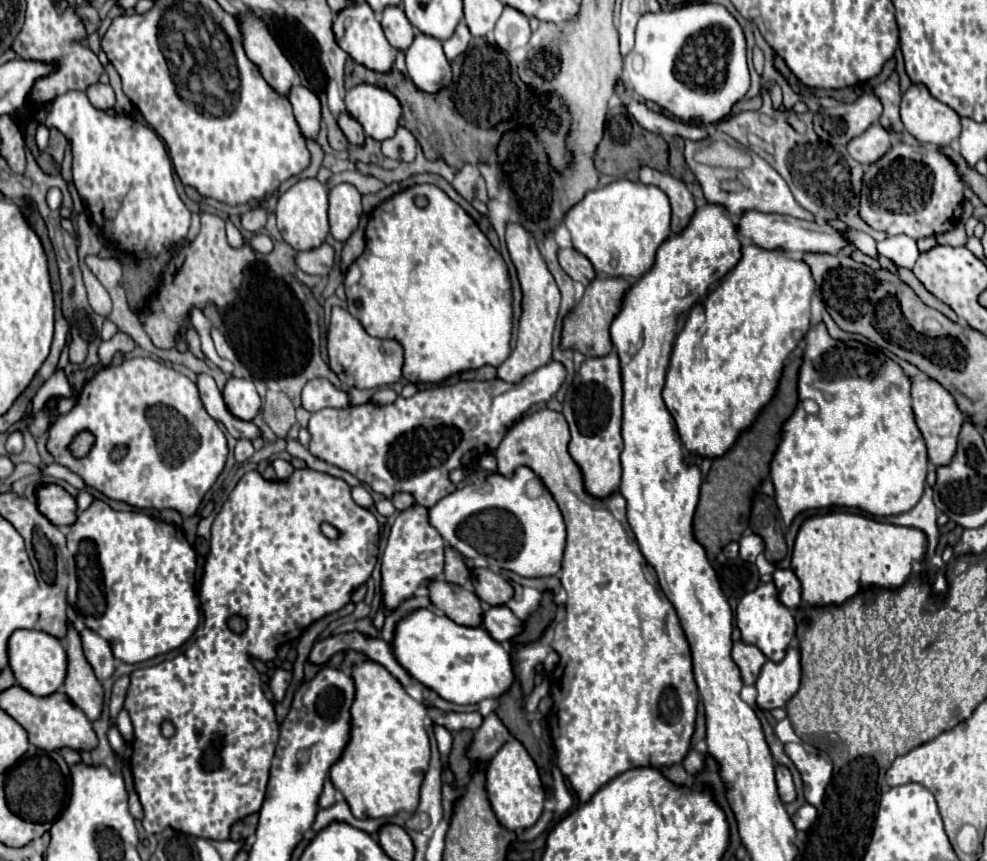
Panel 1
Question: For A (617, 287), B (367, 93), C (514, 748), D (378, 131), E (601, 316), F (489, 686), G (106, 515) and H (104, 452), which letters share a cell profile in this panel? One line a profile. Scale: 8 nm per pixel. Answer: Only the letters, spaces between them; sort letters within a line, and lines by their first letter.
A E
B D
C
F
G
H

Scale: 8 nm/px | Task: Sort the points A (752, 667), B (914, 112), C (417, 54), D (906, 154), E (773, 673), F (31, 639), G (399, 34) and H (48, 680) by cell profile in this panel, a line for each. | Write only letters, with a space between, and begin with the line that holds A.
A
B
C
D
E
F H
G

